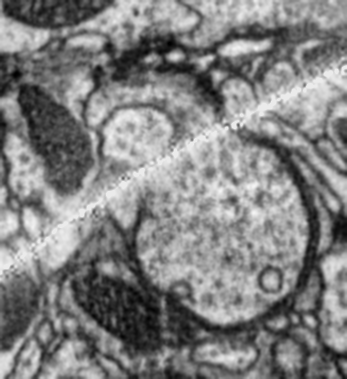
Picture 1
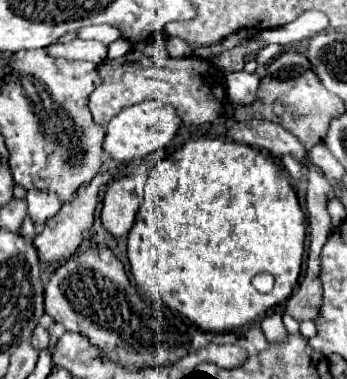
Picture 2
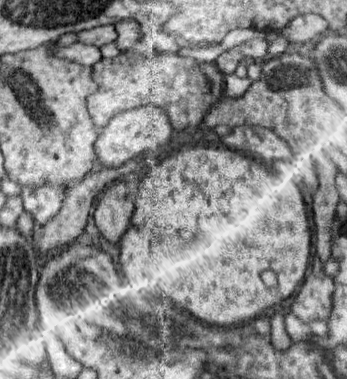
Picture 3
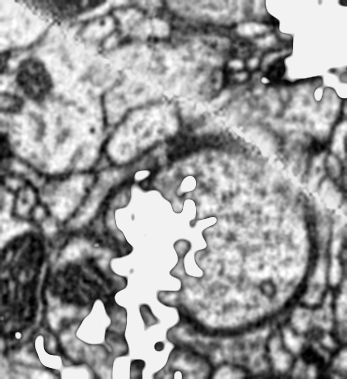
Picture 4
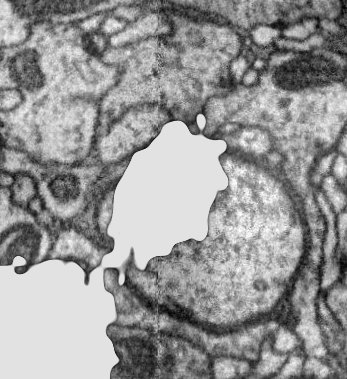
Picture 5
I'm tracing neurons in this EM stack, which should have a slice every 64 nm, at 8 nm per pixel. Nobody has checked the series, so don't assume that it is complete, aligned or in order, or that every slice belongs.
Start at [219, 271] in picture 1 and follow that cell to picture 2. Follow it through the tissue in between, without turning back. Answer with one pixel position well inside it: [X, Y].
[214, 214]

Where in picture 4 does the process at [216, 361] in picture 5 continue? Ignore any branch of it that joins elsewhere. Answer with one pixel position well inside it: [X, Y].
[226, 377]

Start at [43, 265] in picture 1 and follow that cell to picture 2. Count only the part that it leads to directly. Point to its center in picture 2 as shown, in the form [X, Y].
[63, 235]

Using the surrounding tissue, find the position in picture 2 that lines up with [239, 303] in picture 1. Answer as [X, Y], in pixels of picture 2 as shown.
[233, 306]

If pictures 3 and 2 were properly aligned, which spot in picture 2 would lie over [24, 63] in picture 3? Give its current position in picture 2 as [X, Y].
[30, 59]

